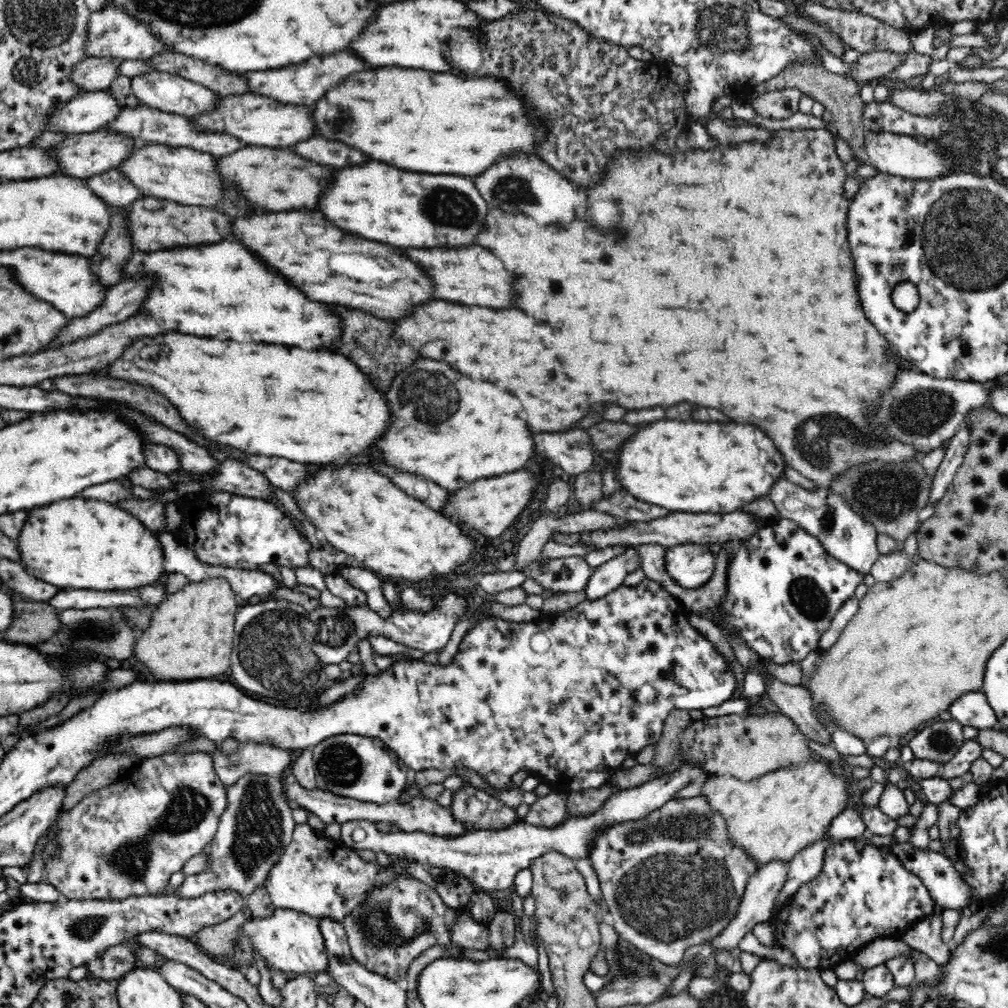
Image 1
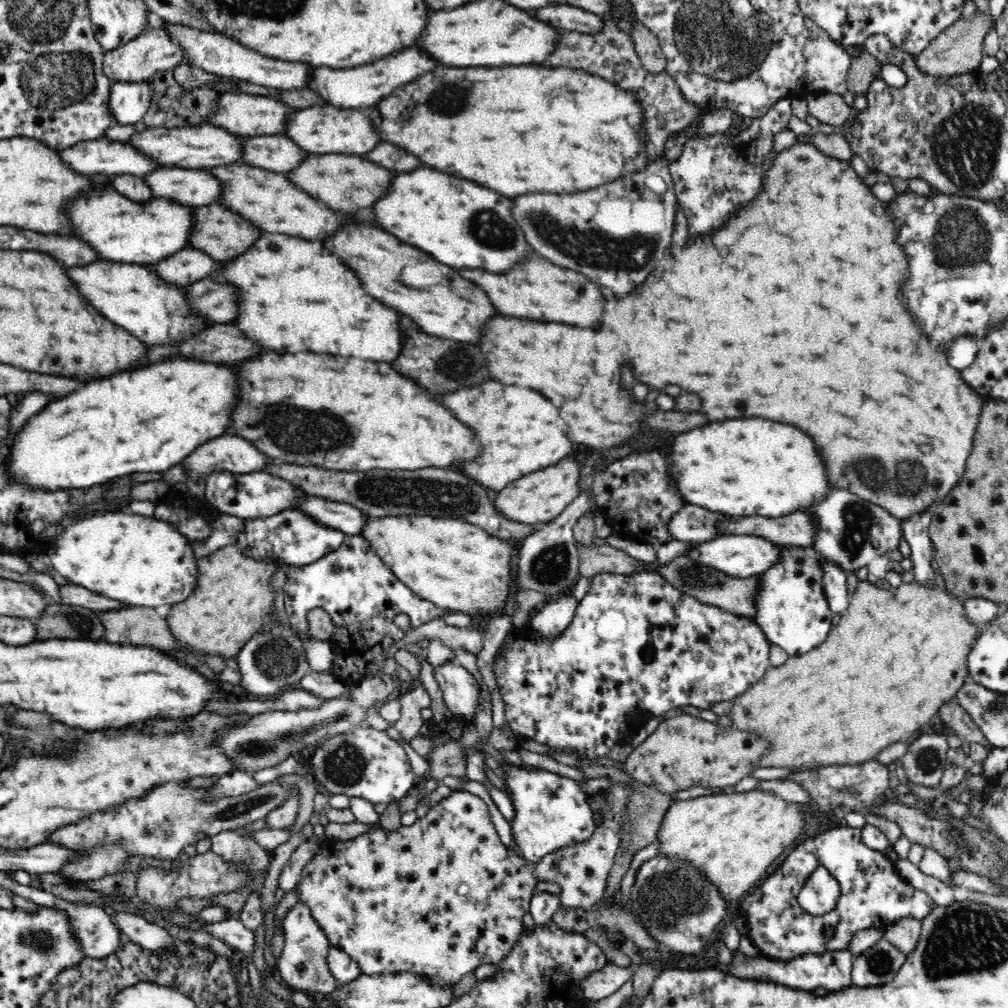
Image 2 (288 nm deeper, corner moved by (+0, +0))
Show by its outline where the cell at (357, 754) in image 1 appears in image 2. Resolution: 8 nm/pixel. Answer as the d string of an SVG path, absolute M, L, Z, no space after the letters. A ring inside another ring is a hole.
M368 726L354 728L346 734L330 736L330 740L320 750L312 750L310 766L316 782L328 794L364 798L372 804L400 802L418 786L418 778L412 772L406 750L400 746L400 742Z

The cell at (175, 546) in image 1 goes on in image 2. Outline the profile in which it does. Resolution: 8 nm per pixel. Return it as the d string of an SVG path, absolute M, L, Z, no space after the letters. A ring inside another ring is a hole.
M346 536L344 538L344 544L336 550L336 552L332 552L332 554L328 554L328 556L324 556L324 558L320 558L320 560L316 560L316 562L312 562L312 564L306 564L306 566L288 566L286 568L286 582L284 582L284 604L286 604L286 614L288 614L288 626L290 626L290 630L292 632L296 632L298 634L298 638L300 640L310 640L312 636L310 636L310 626L308 626L308 612L312 610L312 608L324 608L326 612L328 612L328 616L330 616L330 620L332 620L332 626L334 626L334 634L326 640L330 646L332 646L332 666L326 670L326 674L330 674L330 676L334 676L336 680L340 680L340 682L344 682L348 688L350 686L354 686L354 684L360 684L362 680L368 680L368 678L374 678L374 676L378 676L380 674L380 670L386 666L386 660L390 660L390 648L396 644L396 642L400 642L402 638L404 638L404 632L394 624L394 618L396 616L400 616L400 614L404 614L404 616L408 616L410 618L410 624L414 626L414 628L420 628L422 624L428 624L428 622L432 622L432 620L442 620L444 622L444 616L448 614L448 610L446 608L436 608L436 604L432 604L432 602L428 602L428 600L424 600L424 598L420 598L420 596L414 596L414 592L410 590L410 588L406 588L406 584L402 584L394 574L392 574L392 570L388 568L388 566L384 566L384 562L376 556L376 552L372 550L372 544L368 542L368 540L364 540L364 536ZM336 564L340 564L340 570L336 572Z

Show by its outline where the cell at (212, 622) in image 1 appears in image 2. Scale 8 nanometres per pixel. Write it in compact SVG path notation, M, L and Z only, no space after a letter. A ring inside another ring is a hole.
M244 540L238 544L230 544L226 548L220 548L212 552L210 556L198 558L198 582L196 582L196 592L186 598L186 602L172 606L168 614L168 624L172 628L172 636L182 640L184 644L190 644L198 652L208 652L208 654L220 654L220 656L234 656L242 652L244 646L248 646L248 640L252 640L264 626L266 618L272 618L274 602L276 602L276 588L274 588L274 576L278 574L278 568L286 570L288 566L280 562L278 558L252 558L248 554L248 548L244 548Z

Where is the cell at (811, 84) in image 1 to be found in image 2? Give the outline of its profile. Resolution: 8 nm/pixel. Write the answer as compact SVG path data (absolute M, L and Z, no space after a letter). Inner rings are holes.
M862 52L860 56L854 56L854 62L848 72L848 90L854 92L854 96L866 96L870 92L874 80L880 80L884 64L880 64L874 56Z

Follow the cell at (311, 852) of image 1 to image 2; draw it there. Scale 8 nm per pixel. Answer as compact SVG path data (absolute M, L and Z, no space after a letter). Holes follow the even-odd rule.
M612 788L608 790L608 802L610 808L614 808L614 812L606 810L606 824L598 824L594 836L586 842L580 842L580 844L572 844L572 846L566 846L566 848L560 848L558 852L550 852L546 854L540 862L528 862L524 856L520 856L514 846L506 846L496 830L494 830L494 824L490 820L490 812L488 812L488 806L478 798L478 796L472 796L468 792L462 792L462 790L456 790L448 800L444 802L438 802L424 818L416 820L414 824L410 826L400 826L392 832L386 832L380 824L370 830L370 832L362 832L358 834L356 838L352 840L336 840L336 842L330 842L326 844L324 842L324 848L322 848L322 854L318 852L302 870L302 876L300 876L300 882L298 882L298 896L300 900L312 910L312 916L316 918L316 922L320 924L320 928L326 932L326 936L330 938L332 946L342 950L344 954L348 954L354 962L358 962L362 974L366 976L380 976L380 974L402 974L402 972L410 972L410 974L418 974L418 976L426 976L432 984L450 984L450 982L460 982L466 974L472 974L478 966L482 964L500 964L500 960L506 958L506 954L520 942L520 936L524 934L524 924L522 924L522 916L526 912L530 912L530 904L532 904L532 896L536 894L536 886L540 882L546 882L552 886L552 890L558 892L560 900L562 900L562 906L566 908L582 908L586 912L594 910L596 904L604 898L606 894L606 888L608 888L608 876L610 876L610 870L614 866L614 860L616 860L616 854L620 850L620 828L622 828L622 812L620 808L624 808L628 804L628 790L622 790L622 788Z

